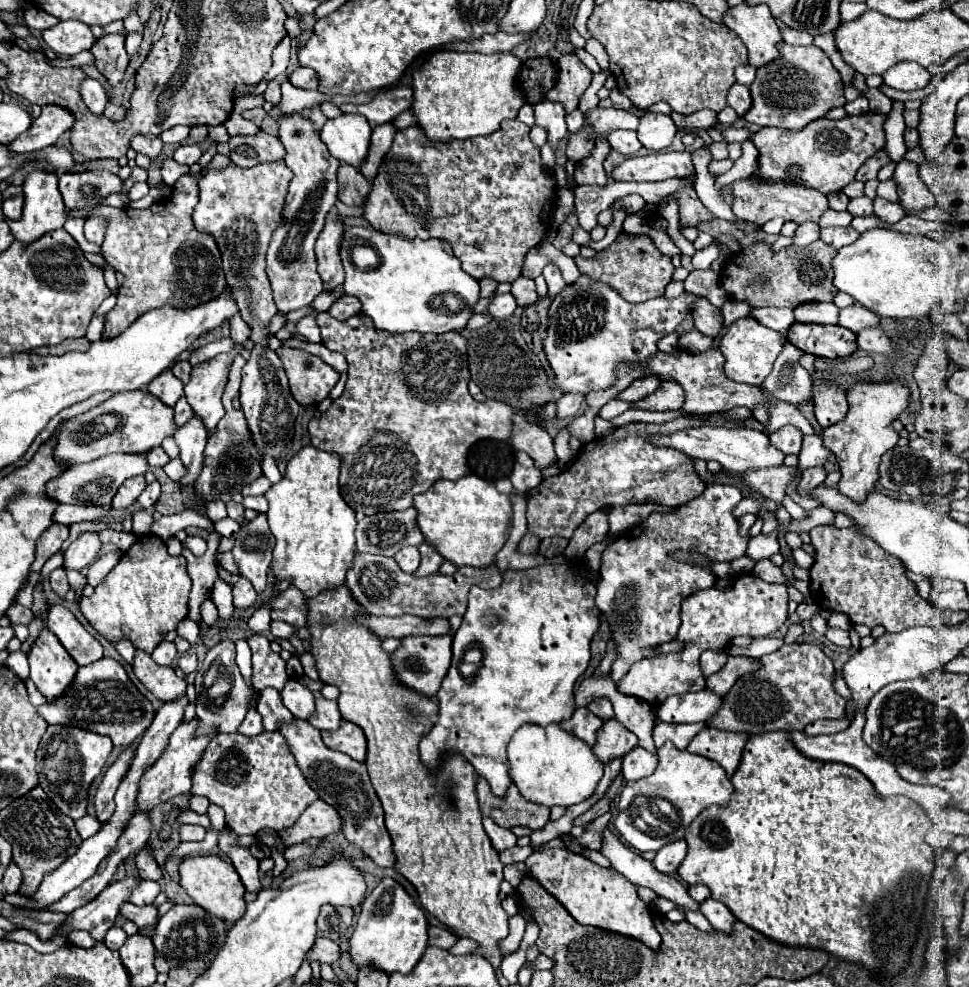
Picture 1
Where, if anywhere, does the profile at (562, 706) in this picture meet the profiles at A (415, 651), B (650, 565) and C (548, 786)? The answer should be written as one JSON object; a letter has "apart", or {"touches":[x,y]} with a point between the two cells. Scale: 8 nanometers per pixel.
{"A":{"touches":[449,667]},"B":{"touches":[594,602]},"C":{"touches":[510,739]}}

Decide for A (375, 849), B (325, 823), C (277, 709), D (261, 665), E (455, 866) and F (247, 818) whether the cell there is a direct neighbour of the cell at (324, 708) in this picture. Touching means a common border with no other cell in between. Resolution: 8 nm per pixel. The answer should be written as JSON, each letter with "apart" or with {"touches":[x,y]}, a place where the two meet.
{"A":{"touches":[312,725]},"B":"apart","C":"apart","D":"apart","E":{"touches":[338,709]},"F":"apart"}

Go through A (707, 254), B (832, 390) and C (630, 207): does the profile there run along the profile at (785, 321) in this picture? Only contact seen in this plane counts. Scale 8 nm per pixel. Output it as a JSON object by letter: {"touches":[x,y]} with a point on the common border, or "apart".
{"A":"apart","B":"apart","C":"apart"}

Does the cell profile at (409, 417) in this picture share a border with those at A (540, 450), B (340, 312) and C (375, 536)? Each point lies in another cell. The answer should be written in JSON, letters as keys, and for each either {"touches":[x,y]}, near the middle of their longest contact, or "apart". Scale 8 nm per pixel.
{"A":{"touches":[511,425]},"B":{"touches":[345,318]},"C":{"touches":[389,510]}}

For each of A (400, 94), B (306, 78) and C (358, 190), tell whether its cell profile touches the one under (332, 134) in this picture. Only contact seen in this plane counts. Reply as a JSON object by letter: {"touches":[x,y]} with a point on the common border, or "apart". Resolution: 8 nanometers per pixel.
{"A":{"touches":[360,114]},"B":"apart","C":{"touches":[349,164]}}

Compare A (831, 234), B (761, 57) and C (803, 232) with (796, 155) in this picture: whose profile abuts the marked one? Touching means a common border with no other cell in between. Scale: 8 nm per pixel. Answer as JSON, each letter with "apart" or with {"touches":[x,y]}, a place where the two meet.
{"A":"apart","B":"apart","C":"apart"}

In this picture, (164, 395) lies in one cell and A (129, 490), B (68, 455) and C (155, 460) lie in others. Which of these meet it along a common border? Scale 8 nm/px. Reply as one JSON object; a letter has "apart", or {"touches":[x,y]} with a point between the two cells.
{"A":"apart","B":{"touches":[158,398]},"C":"apart"}

